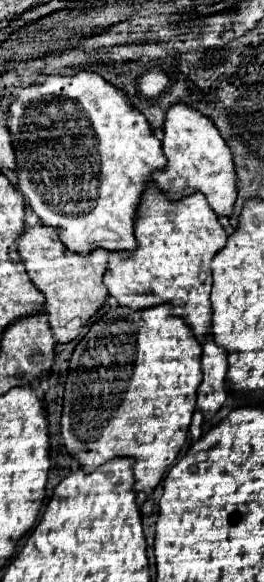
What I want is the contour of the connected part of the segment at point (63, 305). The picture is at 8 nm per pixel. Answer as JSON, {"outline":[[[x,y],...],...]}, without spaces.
{"outline":[[[26,225],[22,235],[18,237],[20,259],[32,279],[32,283],[44,293],[46,303],[44,309],[48,313],[50,327],[54,331],[56,341],[68,343],[72,341],[88,319],[104,305],[108,289],[102,283],[102,275],[108,263],[108,251],[94,249],[90,255],[78,255],[66,249],[60,243],[60,231],[46,225]]]}

